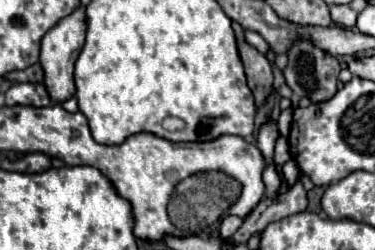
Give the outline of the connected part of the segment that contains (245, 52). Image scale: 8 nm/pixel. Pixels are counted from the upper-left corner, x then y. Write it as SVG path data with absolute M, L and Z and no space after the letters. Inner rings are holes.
M233 22L233 30L235 30L235 38L237 38L237 48L239 48L239 56L243 60L245 66L245 74L247 74L247 84L255 96L257 106L265 102L265 98L271 92L273 86L273 72L271 72L271 64L269 60L257 50L251 48L251 44L247 44L245 40L245 30Z

